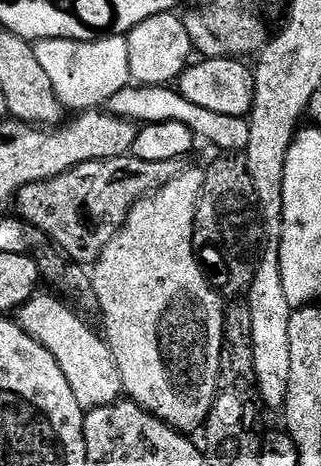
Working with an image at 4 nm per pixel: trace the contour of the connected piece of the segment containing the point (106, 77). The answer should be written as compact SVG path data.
M108 36L99 39L98 42L72 42L69 38L42 38L34 43L35 55L41 68L45 68L45 76L55 89L55 96L59 100L60 107L71 109L71 112L94 110L107 104L115 93L121 92L131 82L129 72L129 44L126 37Z

